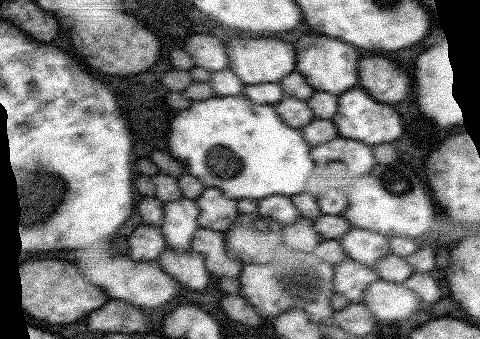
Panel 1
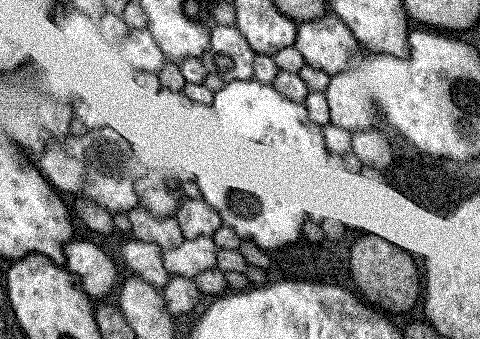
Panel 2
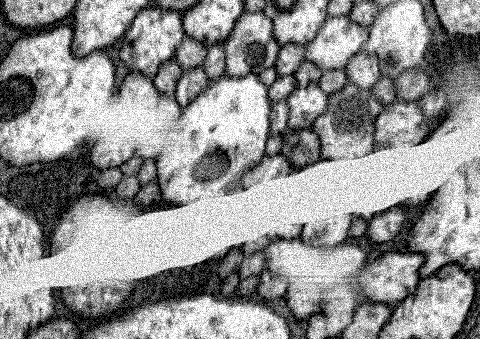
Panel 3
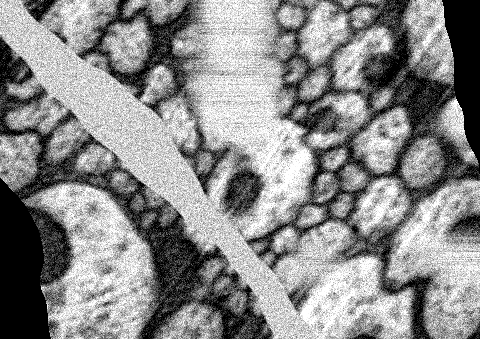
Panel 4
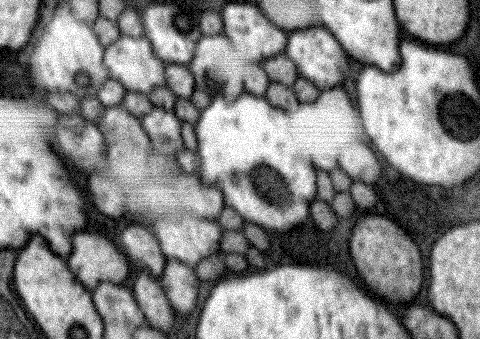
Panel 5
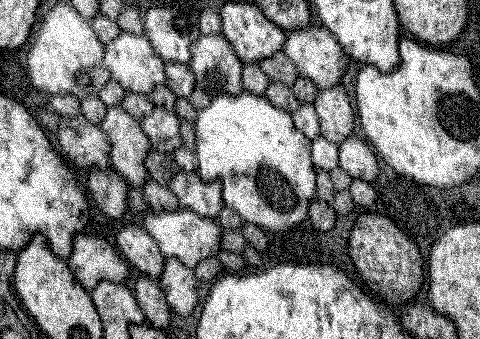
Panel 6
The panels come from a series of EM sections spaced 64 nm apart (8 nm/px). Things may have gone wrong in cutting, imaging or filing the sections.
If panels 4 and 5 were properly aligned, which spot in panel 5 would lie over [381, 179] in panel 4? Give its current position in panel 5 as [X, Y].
[291, 47]

